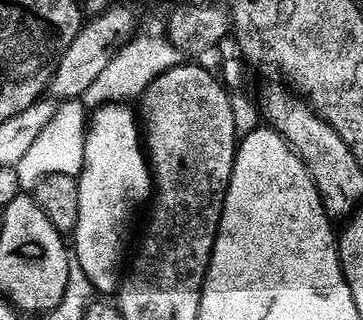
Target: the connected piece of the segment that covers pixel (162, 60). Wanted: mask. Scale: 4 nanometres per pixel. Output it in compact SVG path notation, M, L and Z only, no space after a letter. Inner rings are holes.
M154 23L146 31L144 29L114 57L108 69L85 91L80 99L81 103L90 111L109 103L130 103L134 98L137 100L145 96L147 87L160 75L175 69L183 64L183 61L184 55L170 41L165 26Z

